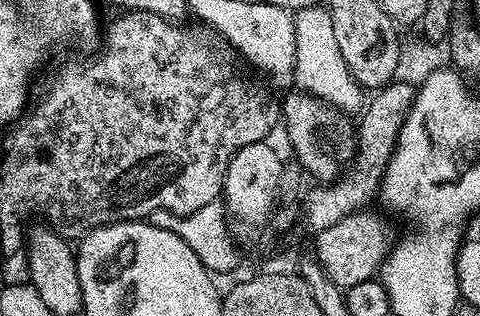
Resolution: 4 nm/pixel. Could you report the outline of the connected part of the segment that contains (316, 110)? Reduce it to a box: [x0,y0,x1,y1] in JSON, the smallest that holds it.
[280,92,356,184]

